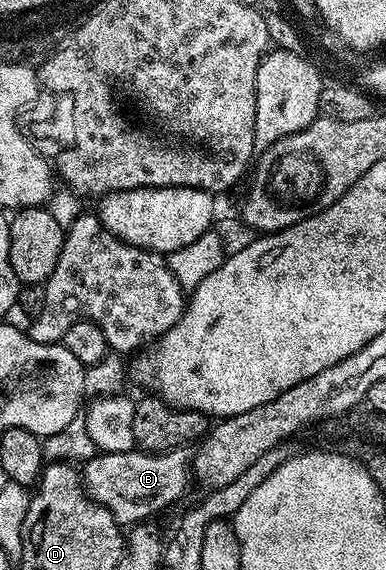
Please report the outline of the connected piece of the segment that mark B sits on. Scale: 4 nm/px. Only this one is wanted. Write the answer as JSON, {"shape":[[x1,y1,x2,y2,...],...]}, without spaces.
{"shape":[[136,447,118,453,98,452,97,456,84,462,80,474,85,494,91,499,95,499,95,503,105,505,118,525,132,527,153,519,156,513,163,512,168,505,179,500,188,491,189,477,191,481,191,453,185,447,168,449,166,453,146,453]]}

